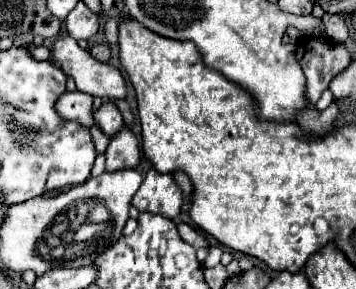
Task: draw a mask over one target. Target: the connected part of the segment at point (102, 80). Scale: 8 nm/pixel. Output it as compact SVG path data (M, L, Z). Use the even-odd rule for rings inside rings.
M65 36L53 44L53 64L65 74L73 76L77 90L103 100L125 100L127 86L117 68L95 60L89 50L77 46L71 36Z

